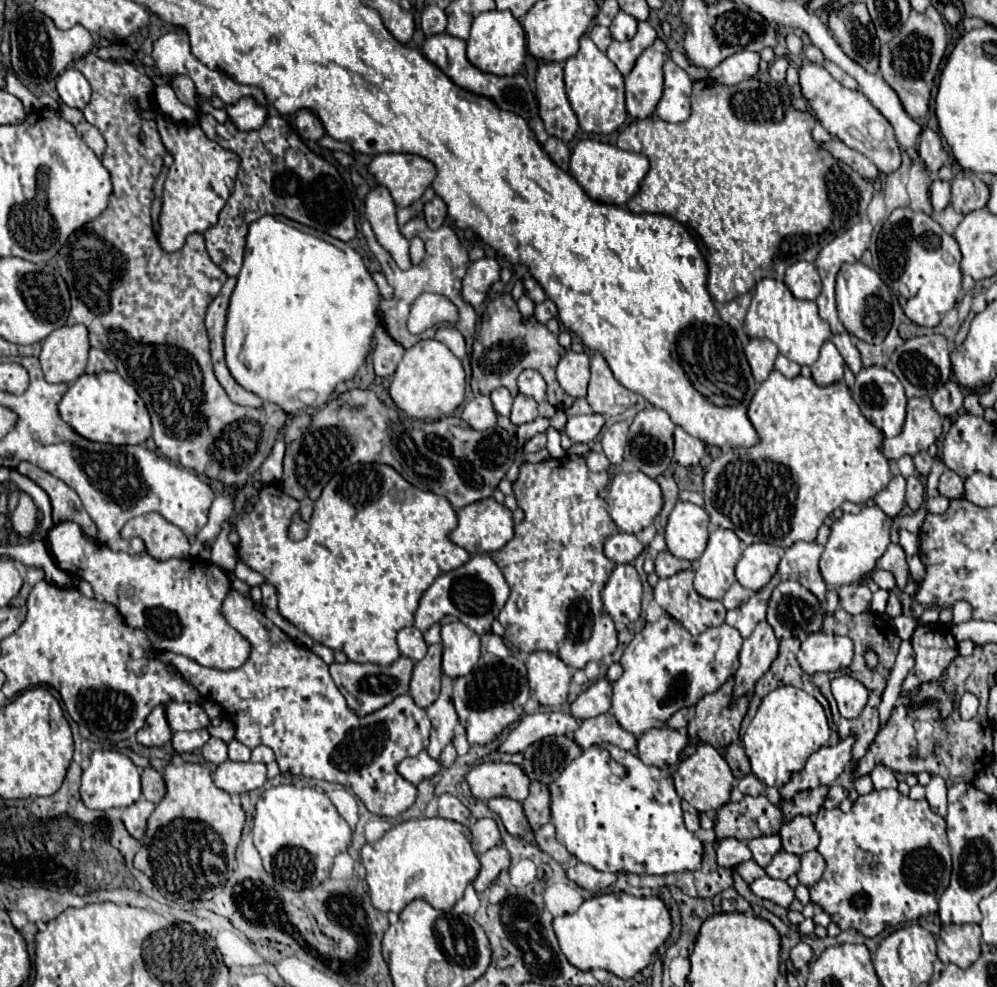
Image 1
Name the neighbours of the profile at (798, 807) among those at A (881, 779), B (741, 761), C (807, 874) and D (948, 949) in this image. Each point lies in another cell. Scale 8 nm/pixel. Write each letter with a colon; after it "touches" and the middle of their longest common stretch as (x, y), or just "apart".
A: apart
B: apart
C: apart
D: apart

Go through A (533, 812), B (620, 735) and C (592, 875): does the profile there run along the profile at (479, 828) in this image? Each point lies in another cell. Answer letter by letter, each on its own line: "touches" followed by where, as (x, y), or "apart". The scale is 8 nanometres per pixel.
A: apart
B: apart
C: apart

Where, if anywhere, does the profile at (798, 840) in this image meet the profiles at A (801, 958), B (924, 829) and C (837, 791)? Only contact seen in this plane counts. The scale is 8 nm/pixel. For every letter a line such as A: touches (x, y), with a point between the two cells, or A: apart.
A: apart
B: touches (818, 835)
C: apart

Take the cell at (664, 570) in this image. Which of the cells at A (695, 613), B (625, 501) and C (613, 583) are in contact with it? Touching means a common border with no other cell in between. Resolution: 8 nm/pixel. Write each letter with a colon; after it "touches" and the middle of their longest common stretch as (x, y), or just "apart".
A: touches (676, 573)
B: apart
C: apart

